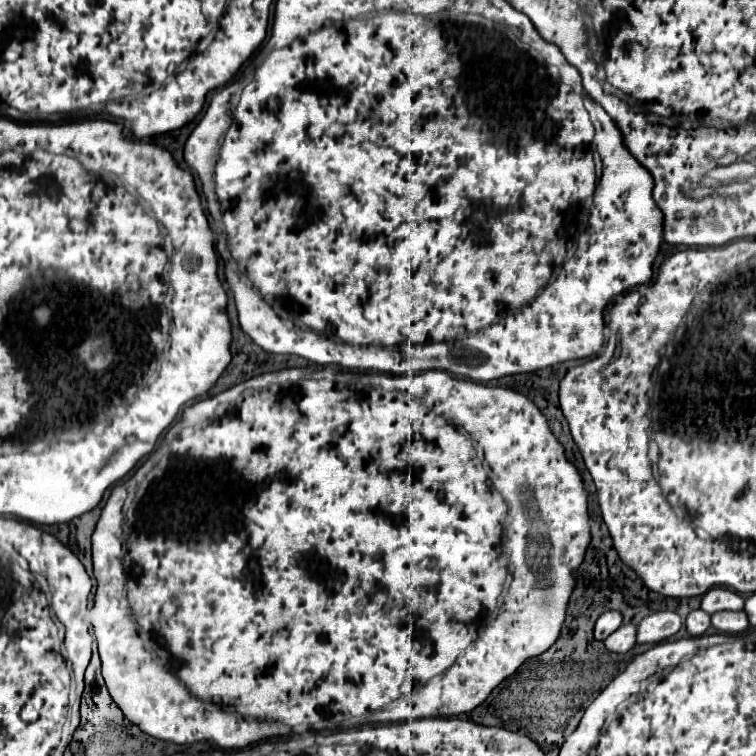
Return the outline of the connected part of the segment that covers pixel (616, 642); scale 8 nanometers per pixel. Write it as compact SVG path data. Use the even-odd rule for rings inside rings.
M624 624L620 626L616 632L612 632L606 640L604 640L606 648L610 652L628 652L634 644L636 644L636 626L634 624Z

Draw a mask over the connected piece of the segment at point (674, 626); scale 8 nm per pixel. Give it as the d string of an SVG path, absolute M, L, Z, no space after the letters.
M656 612L644 618L638 626L638 642L640 644L658 644L670 636L674 636L682 626L682 618L676 612Z

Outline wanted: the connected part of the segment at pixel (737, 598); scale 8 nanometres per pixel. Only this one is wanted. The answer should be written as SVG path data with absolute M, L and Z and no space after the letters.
M712 588L706 592L702 600L702 610L708 614L720 612L720 610L742 610L744 598L728 588Z

